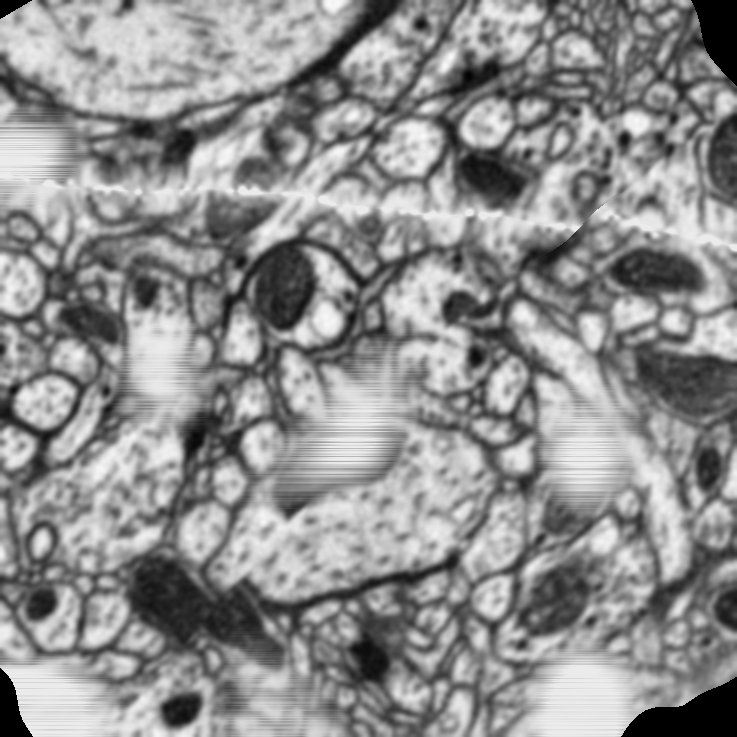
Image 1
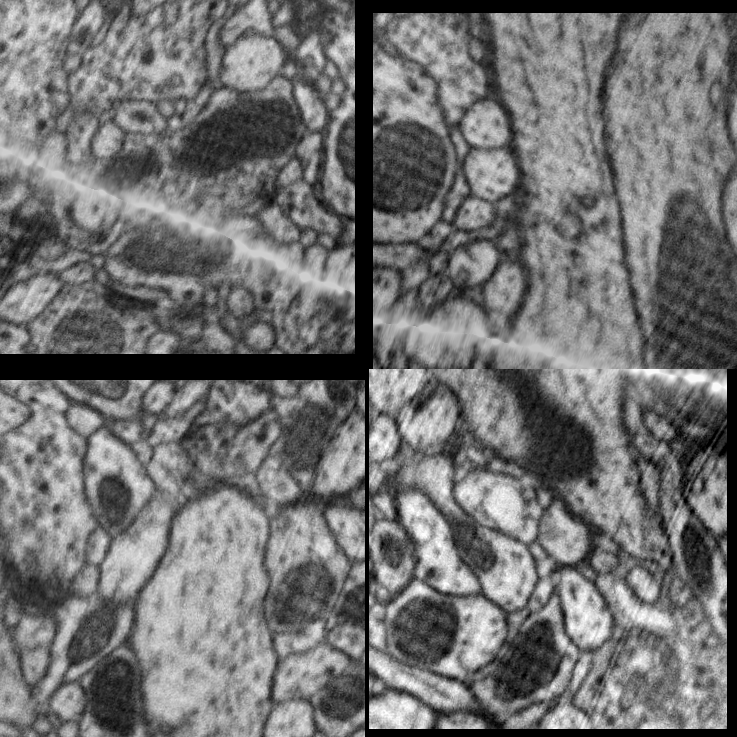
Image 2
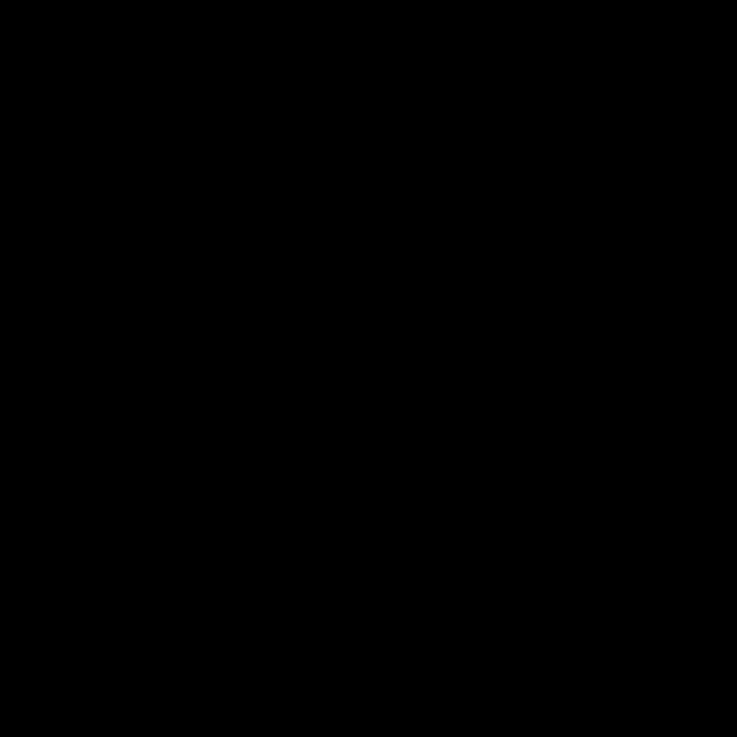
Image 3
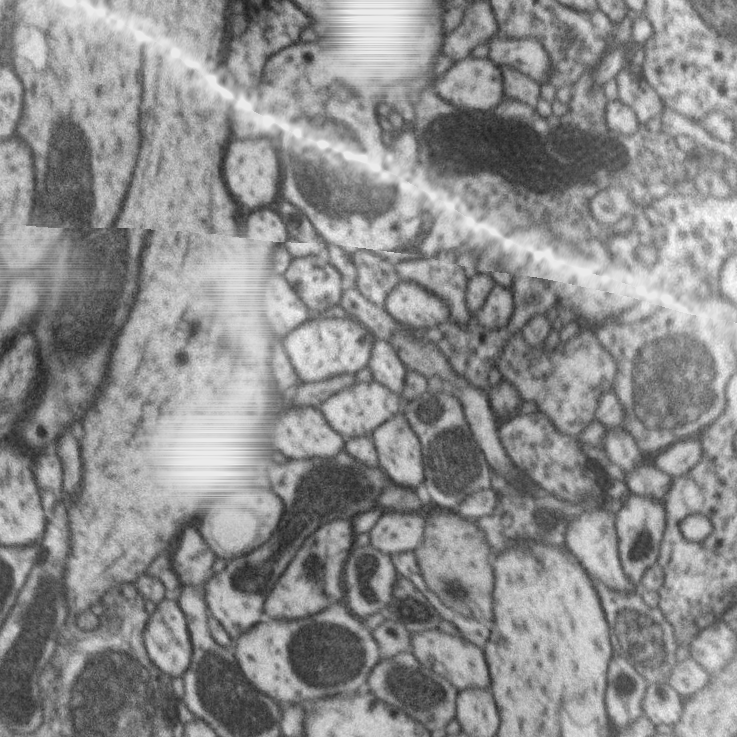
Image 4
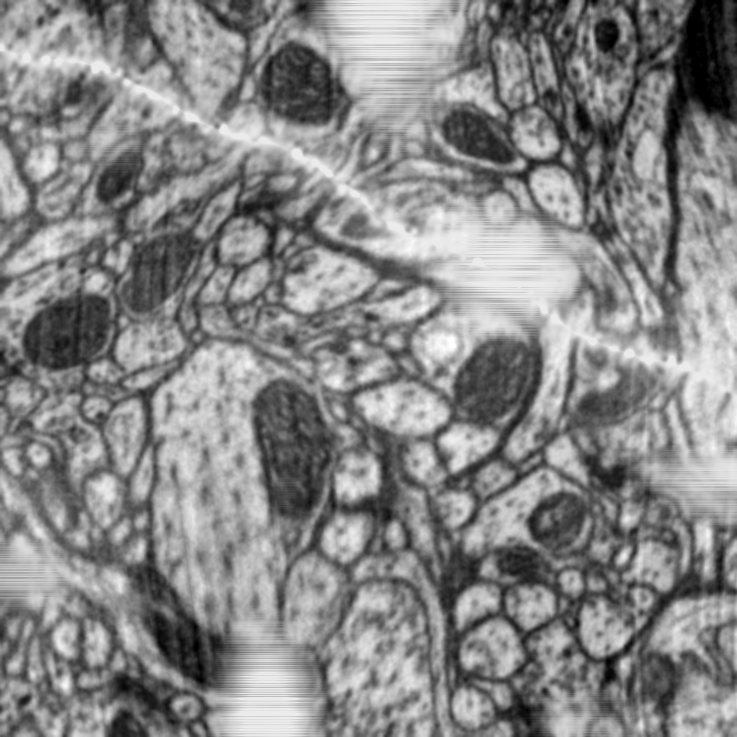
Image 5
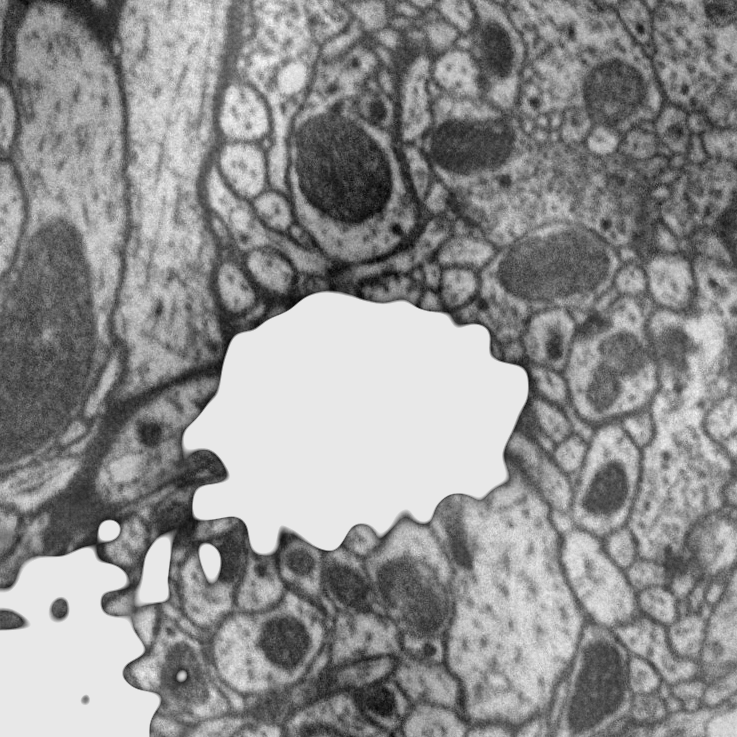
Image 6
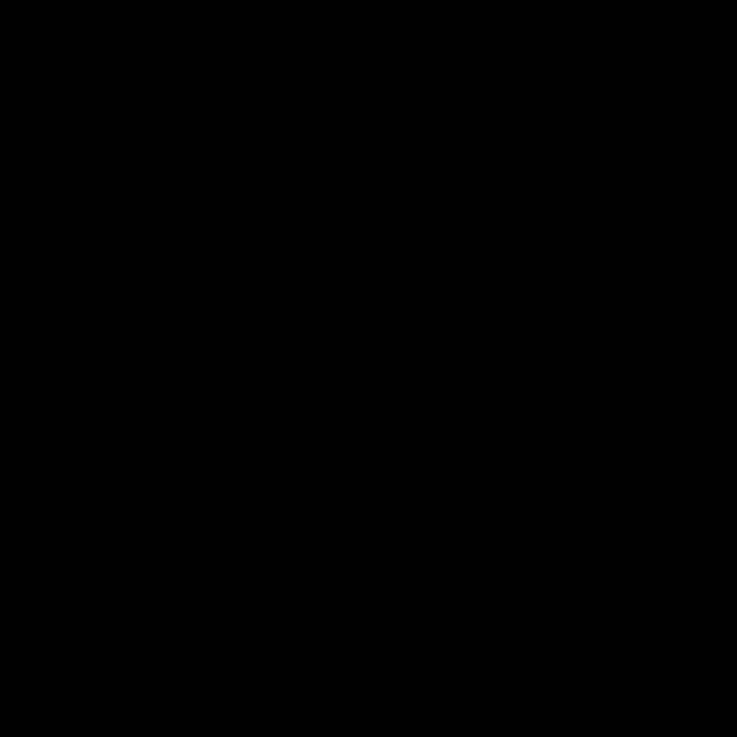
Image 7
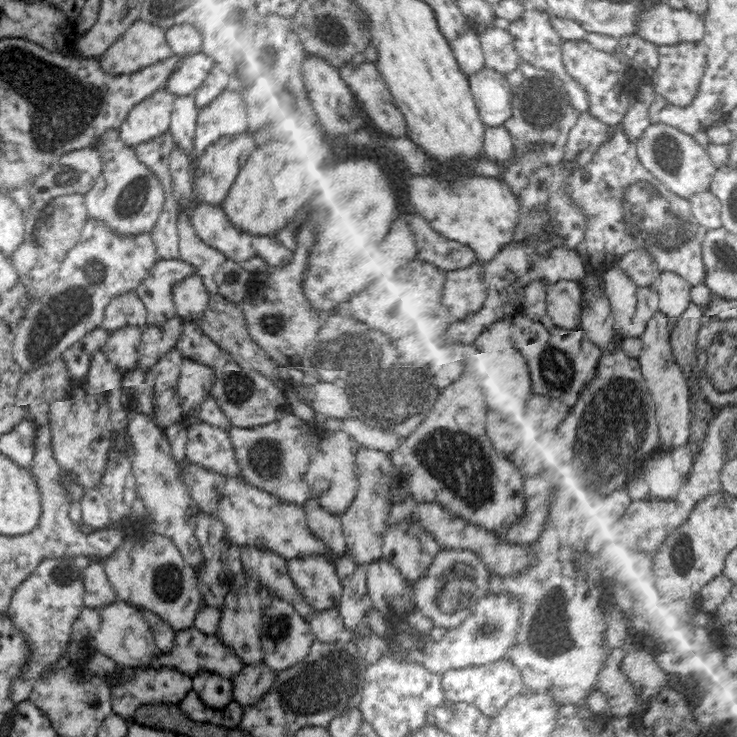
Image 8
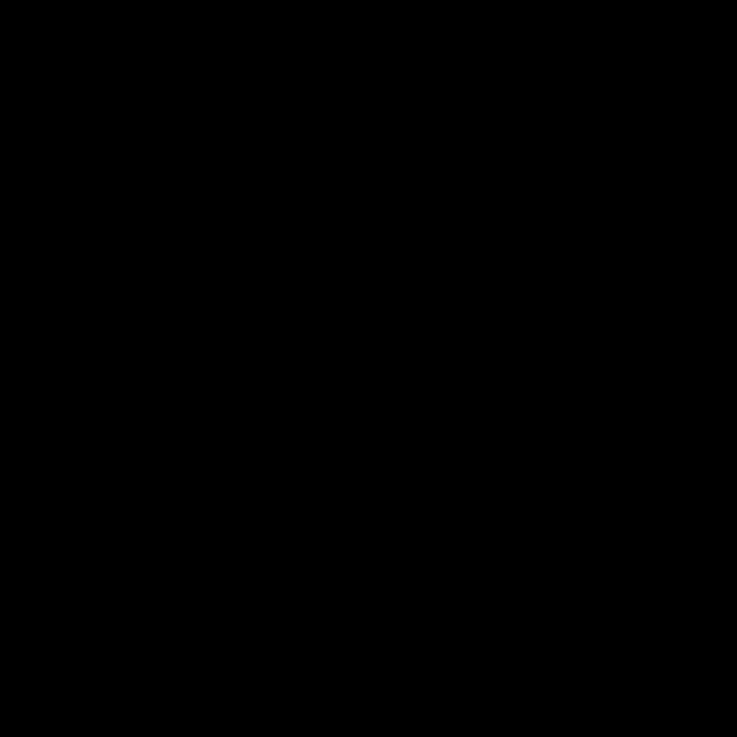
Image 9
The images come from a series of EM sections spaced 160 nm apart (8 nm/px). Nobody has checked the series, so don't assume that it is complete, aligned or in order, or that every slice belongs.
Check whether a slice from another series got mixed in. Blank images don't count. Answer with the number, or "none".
8

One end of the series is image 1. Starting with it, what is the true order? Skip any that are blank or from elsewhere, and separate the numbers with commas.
1, 5, 6, 2, 4

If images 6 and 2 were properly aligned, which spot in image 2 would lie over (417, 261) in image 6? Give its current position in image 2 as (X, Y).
(327, 229)

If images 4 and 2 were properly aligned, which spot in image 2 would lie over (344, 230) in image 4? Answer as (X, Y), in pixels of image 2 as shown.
(403, 216)

